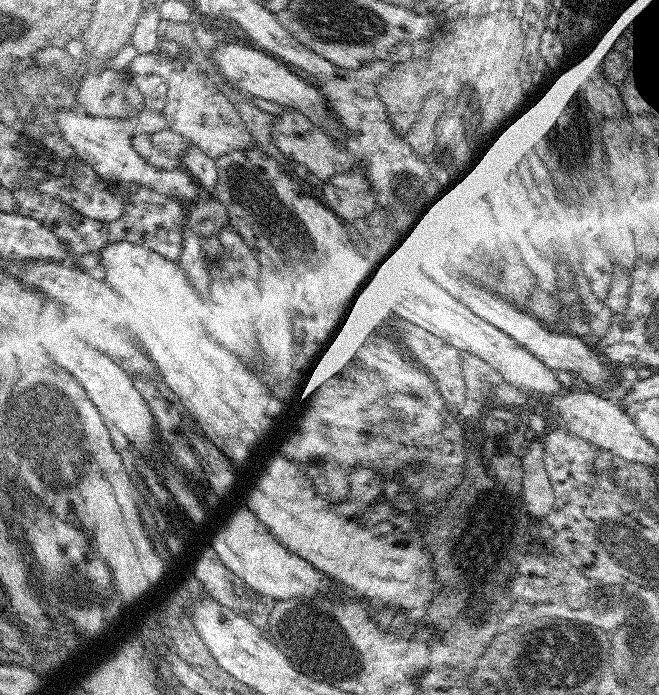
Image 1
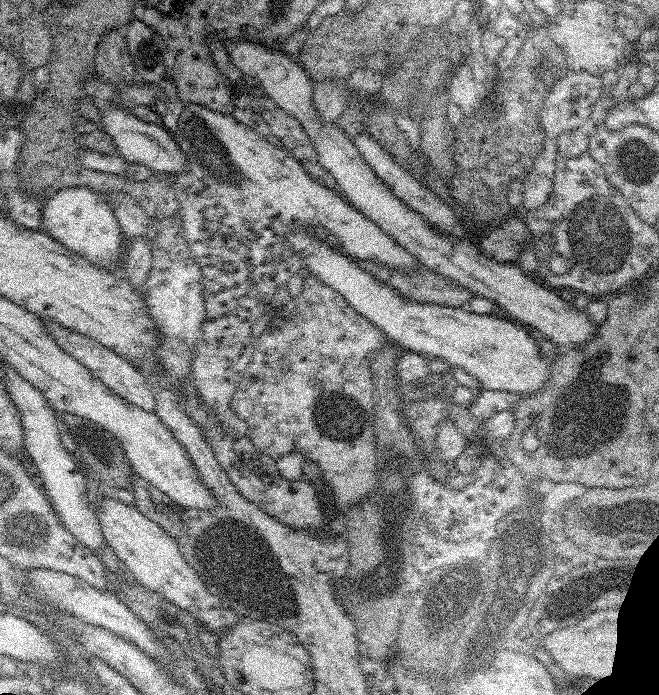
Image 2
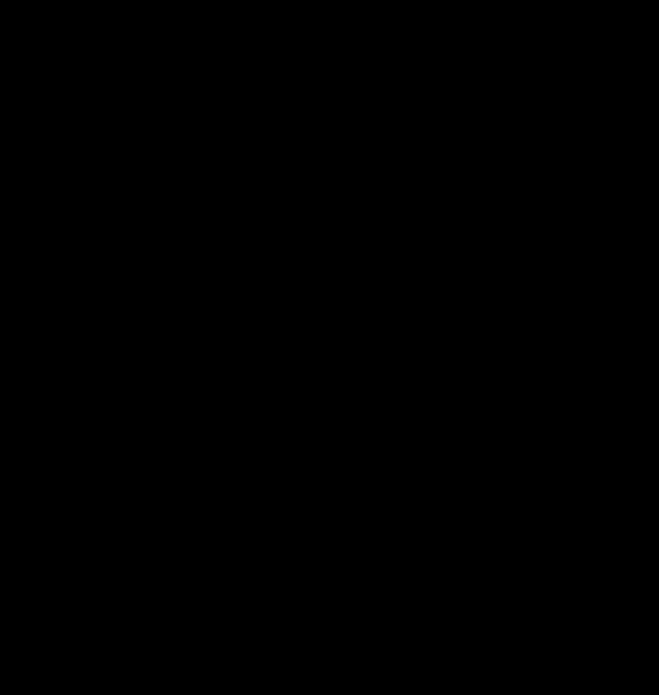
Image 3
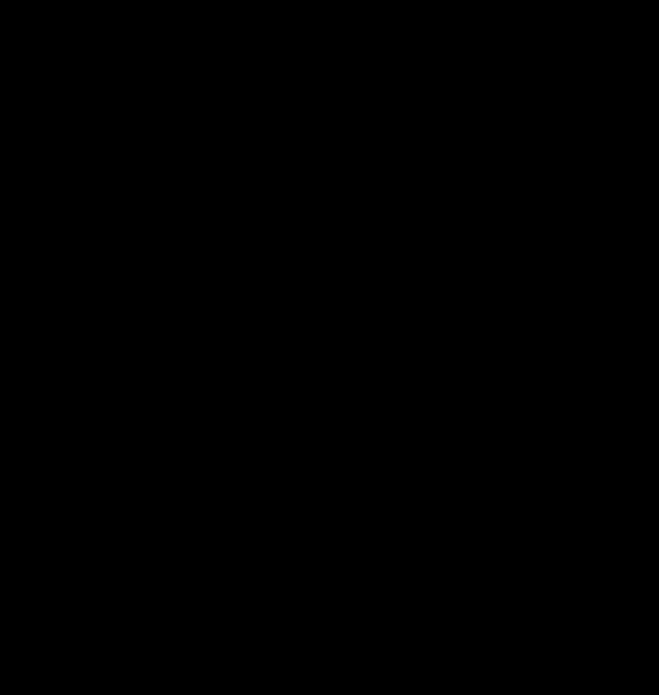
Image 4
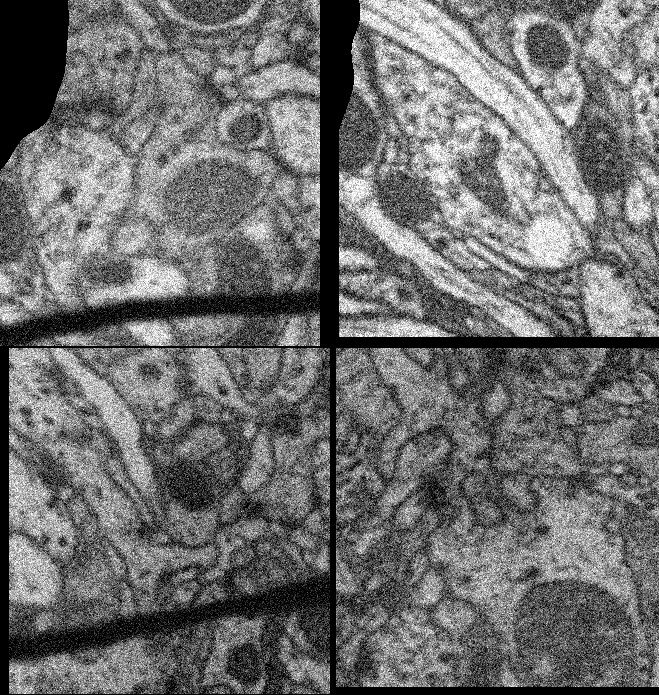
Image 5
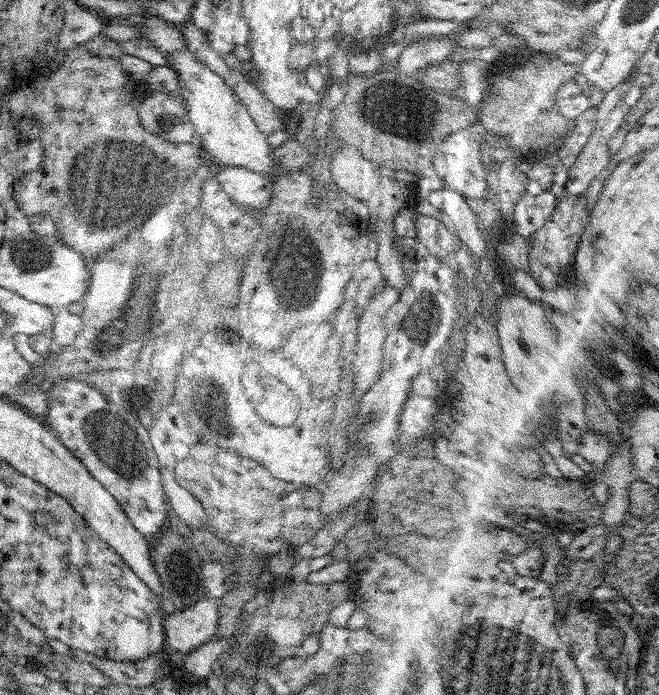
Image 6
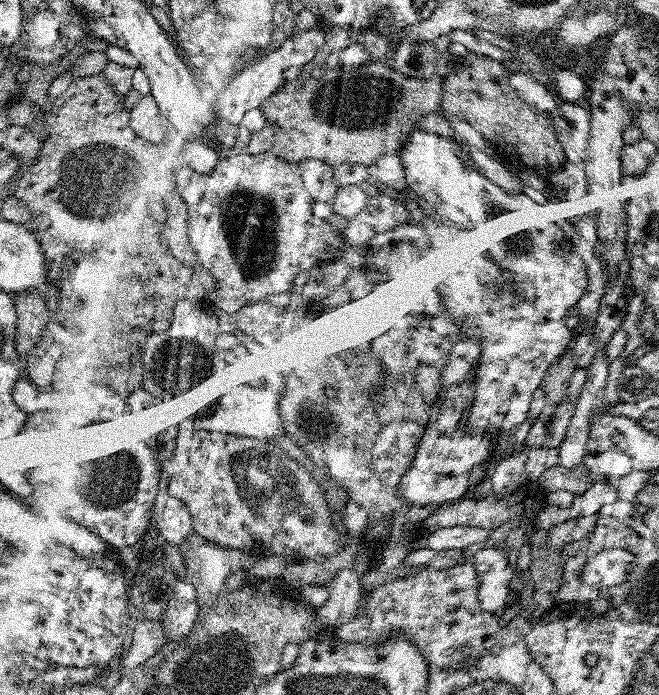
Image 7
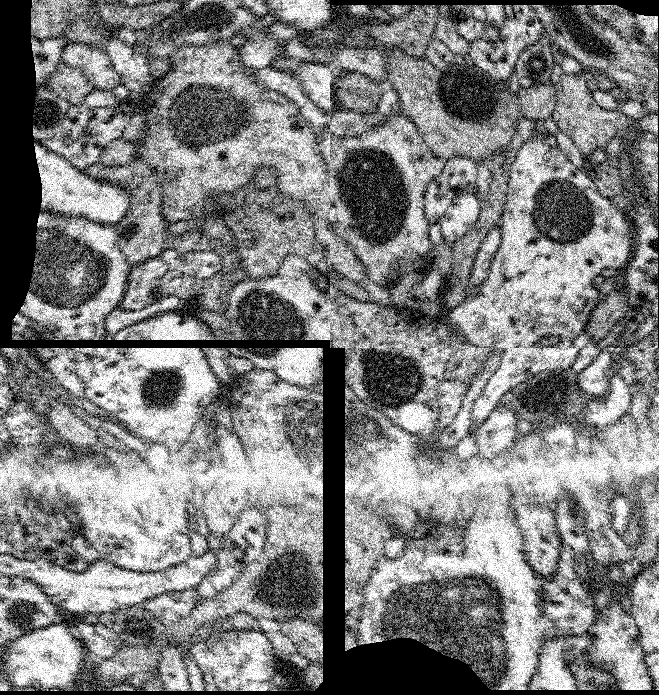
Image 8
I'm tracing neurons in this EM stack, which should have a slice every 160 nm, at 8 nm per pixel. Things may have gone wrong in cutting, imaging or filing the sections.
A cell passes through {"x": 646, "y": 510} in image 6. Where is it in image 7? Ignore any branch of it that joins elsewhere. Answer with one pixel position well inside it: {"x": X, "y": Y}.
{"x": 578, "y": 481}

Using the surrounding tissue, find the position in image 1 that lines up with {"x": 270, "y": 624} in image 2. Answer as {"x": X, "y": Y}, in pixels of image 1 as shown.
{"x": 341, "y": 690}

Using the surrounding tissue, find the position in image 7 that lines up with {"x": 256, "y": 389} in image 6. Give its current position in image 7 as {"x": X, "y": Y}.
{"x": 231, "y": 352}

